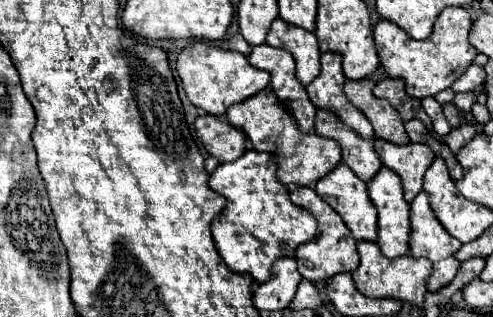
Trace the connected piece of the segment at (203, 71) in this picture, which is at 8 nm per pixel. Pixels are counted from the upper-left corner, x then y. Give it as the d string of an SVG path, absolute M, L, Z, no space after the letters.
M194 41L186 49L182 49L176 61L176 71L192 105L216 117L224 115L230 105L260 93L270 83L270 75L266 71L250 67L248 59L242 53L224 51L220 47L214 47L210 41Z

